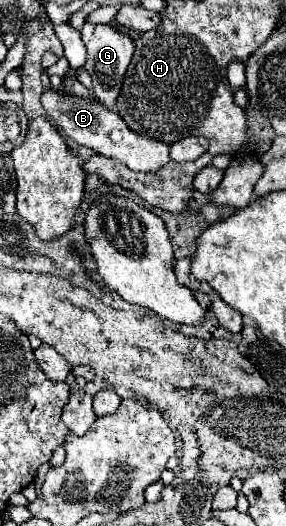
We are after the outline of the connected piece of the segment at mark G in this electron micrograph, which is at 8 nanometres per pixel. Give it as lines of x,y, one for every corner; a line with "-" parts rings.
86,22
82,26
82,40
86,44
86,70
92,76
94,84
94,96
108,108
114,106
120,88
122,88
122,78
126,74
126,68
130,64
130,58
134,54
134,40
130,34
122,32
118,26
112,24
92,24

